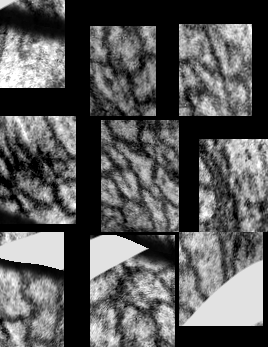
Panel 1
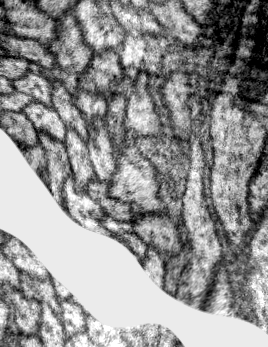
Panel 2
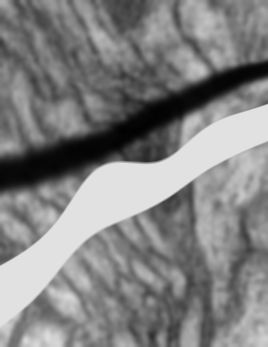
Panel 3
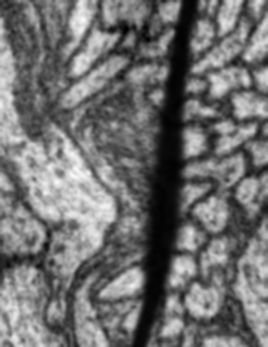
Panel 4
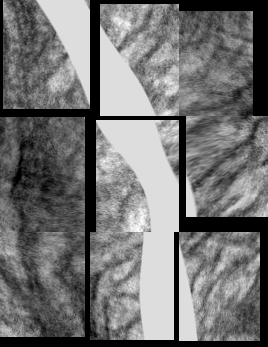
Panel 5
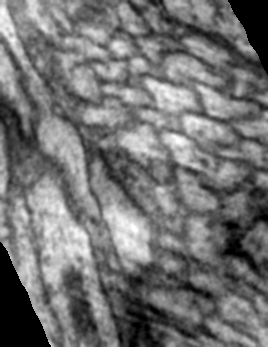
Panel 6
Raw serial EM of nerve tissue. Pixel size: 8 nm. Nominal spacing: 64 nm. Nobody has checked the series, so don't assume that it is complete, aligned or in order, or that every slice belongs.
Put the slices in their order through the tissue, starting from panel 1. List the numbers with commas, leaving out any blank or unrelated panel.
1, 3, 4, 5, 2, 6

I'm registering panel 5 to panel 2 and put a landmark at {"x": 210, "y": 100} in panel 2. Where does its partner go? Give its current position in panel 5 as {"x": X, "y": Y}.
{"x": 28, "y": 138}

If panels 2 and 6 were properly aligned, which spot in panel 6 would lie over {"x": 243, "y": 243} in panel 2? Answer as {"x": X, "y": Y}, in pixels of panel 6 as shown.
{"x": 17, "y": 151}

